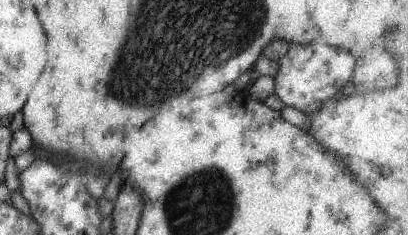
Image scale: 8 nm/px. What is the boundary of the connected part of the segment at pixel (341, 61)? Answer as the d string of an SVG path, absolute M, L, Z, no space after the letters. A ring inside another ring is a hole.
M288 44L288 51L277 61L278 71L273 77L274 94L285 106L306 114L316 113L324 101L340 93L340 88L351 80L355 57L343 49L327 45Z

